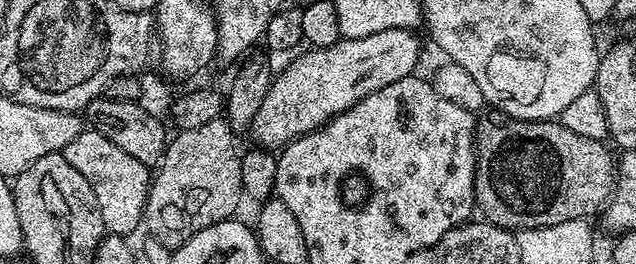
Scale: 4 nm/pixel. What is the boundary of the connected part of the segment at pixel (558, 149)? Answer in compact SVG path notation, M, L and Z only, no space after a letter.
M499 114L498 119L486 119L476 127L476 173L474 174L474 201L477 210L482 211L481 218L487 223L495 223L497 227L505 227L515 233L528 230L531 227L544 227L559 225L564 221L576 221L577 219L589 220L590 215L597 216L605 208L616 186L616 159L610 156L610 151L603 140L592 137L580 137L580 133L572 133L560 121L552 119L513 119L511 115Z

